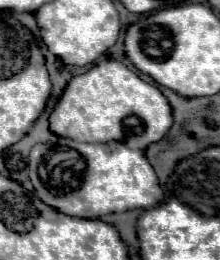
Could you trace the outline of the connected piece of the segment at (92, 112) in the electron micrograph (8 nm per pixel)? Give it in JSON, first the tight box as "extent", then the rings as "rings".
{"extent":[49,60,171,150],"rings":[[[117,60],[99,62],[85,74],[71,78],[49,116],[49,128],[57,136],[73,138],[81,144],[107,144],[109,140],[119,140],[125,142],[125,146],[139,150],[159,142],[171,124],[171,106],[161,90],[141,80]]]}

